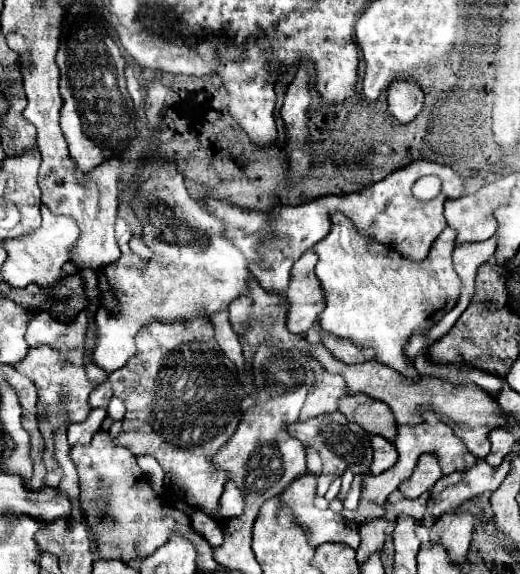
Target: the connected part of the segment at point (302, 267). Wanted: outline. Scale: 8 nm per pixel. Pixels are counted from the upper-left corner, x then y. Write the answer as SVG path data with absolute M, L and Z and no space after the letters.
M309 249L291 269L291 281L287 287L287 327L293 333L305 333L315 323L317 315L325 307L325 293L315 275L317 255Z

